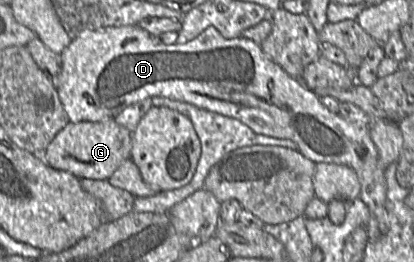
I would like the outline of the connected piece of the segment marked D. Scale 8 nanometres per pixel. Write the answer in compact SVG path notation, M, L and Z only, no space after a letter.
M139 25L121 26L121 27L108 27L98 31L87 32L83 35L72 39L68 47L63 50L60 54L61 57L61 71L57 79L57 93L62 106L67 114L69 122L78 123L83 121L89 122L100 122L108 118L114 118L126 107L142 101L146 98L163 97L175 101L185 102L192 104L198 108L205 109L211 112L219 113L221 115L237 119L250 127L255 133L263 134L266 136L289 139L297 145L297 150L306 158L310 159L314 163L335 163L340 165L346 165L352 168L360 182L361 189L359 198L368 206L370 212L370 219L366 225L366 231L368 239L376 240L382 233L379 229L379 223L374 217L373 213L378 207L385 207L386 201L386 181L385 173L381 164L379 163L378 151L373 143L367 124L354 124L342 118L339 114L330 112L320 101L320 97L308 89L301 79L296 79L289 76L280 66L273 63L262 51L259 45L254 43L252 40L245 39L242 37L235 39L225 39L214 27L206 28L198 37L195 39L182 44L163 45L152 40L151 35Z

